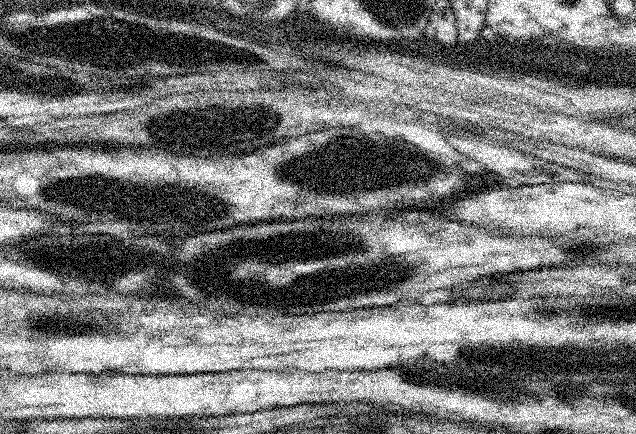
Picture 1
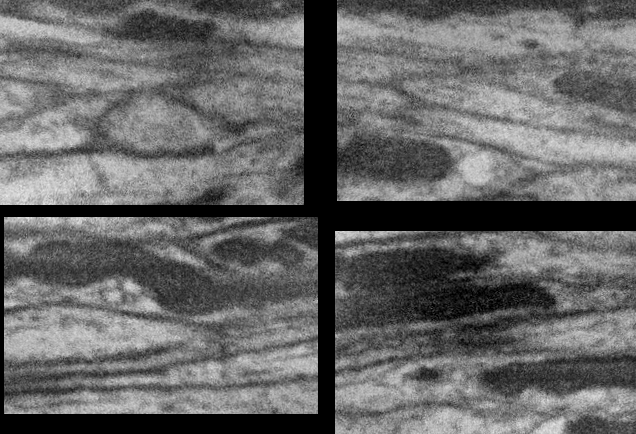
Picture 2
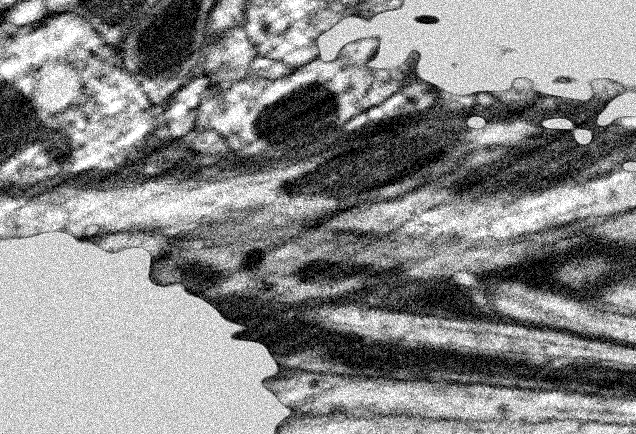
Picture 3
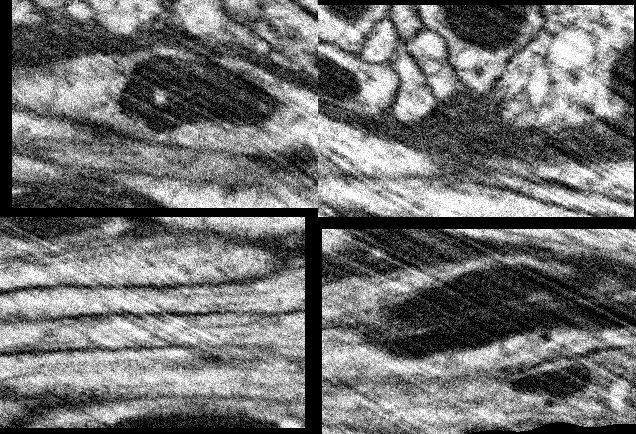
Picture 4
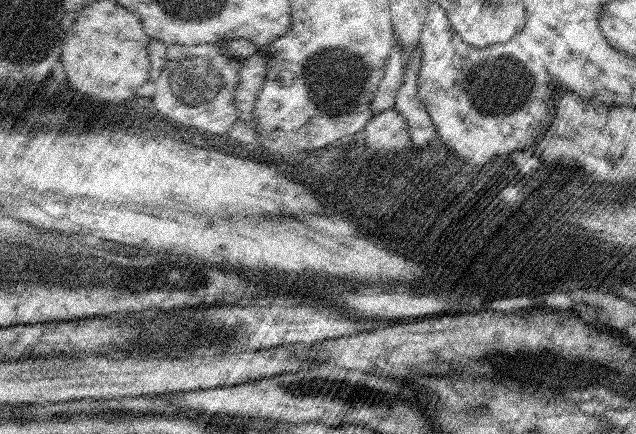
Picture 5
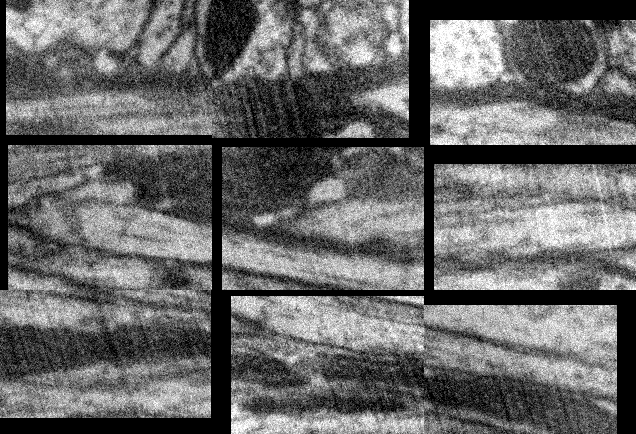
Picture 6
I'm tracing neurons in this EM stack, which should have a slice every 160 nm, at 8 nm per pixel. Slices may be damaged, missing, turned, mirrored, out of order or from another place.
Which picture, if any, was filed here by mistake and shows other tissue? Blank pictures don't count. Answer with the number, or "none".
none

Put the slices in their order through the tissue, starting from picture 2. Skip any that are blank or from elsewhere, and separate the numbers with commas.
2, 1, 6, 5, 4, 3

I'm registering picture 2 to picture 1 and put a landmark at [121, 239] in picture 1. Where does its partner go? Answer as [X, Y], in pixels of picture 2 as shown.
[85, 243]

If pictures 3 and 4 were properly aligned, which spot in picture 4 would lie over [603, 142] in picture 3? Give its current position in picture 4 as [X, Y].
[33, 84]

